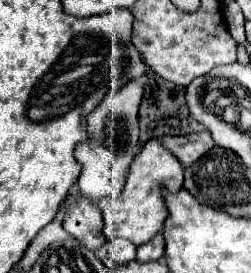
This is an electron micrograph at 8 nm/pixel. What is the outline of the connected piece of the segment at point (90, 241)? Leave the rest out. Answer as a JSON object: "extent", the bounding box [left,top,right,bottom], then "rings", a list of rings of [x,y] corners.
{"extent":[64,197,106,253],"rings":[[[80,197],[78,205],[70,209],[64,219],[64,229],[94,253],[100,253],[100,249],[106,247],[106,237],[102,237],[102,225],[104,223],[100,209],[90,205],[86,197]]]}

